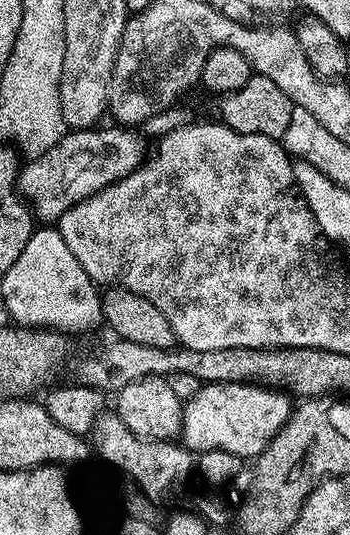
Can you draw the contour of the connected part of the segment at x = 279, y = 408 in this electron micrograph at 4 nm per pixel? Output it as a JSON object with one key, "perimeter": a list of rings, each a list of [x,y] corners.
{"perimeter":[[[208,382],[200,385],[197,393],[184,405],[181,442],[192,452],[220,450],[221,452],[233,452],[244,460],[253,460],[286,424],[292,409],[292,399],[286,393],[278,392],[273,388],[241,382]]]}

